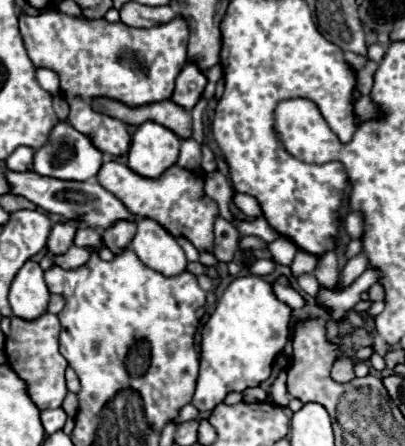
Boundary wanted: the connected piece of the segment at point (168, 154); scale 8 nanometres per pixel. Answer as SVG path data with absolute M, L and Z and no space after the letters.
M144 123L136 129L128 151L128 167L140 177L158 179L178 161L180 139L158 123Z

